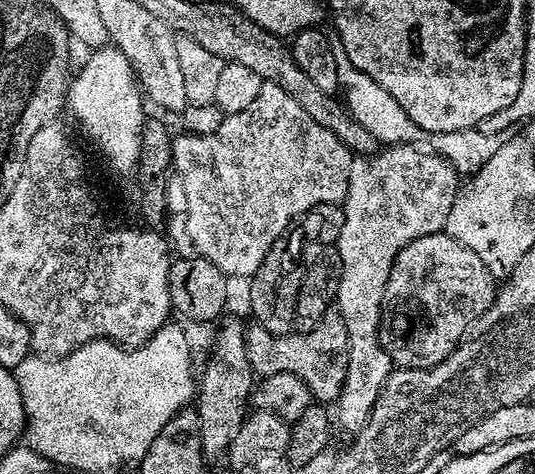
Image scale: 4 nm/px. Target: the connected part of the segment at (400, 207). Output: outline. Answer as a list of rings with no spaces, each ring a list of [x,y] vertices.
[[[385,145],[374,154],[353,157],[350,164],[350,184],[342,203],[344,208],[342,236],[338,236],[334,243],[334,250],[340,253],[341,262],[341,266],[340,262],[338,266],[340,283],[334,286],[334,306],[340,311],[346,324],[348,337],[346,384],[334,403],[334,422],[337,427],[359,428],[366,424],[380,395],[380,387],[386,384],[394,369],[390,356],[380,342],[380,309],[384,307],[386,280],[390,280],[390,268],[398,252],[402,252],[402,248],[406,248],[410,240],[418,240],[418,236],[439,234],[443,231],[446,216],[450,216],[450,207],[454,205],[456,192],[461,185],[455,167],[442,155],[419,145]]]

